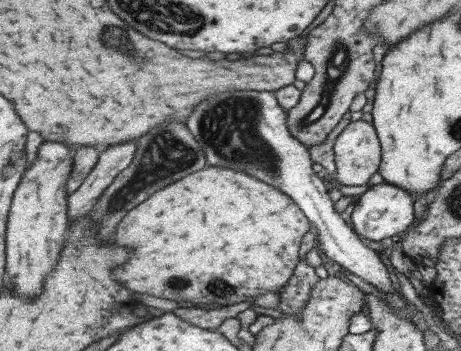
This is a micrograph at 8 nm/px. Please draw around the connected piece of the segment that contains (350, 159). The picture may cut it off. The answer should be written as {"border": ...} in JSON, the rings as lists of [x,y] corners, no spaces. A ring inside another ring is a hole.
{"border":[[[351,121],[334,144],[336,179],[344,186],[364,186],[378,172],[381,143],[372,122]]]}

